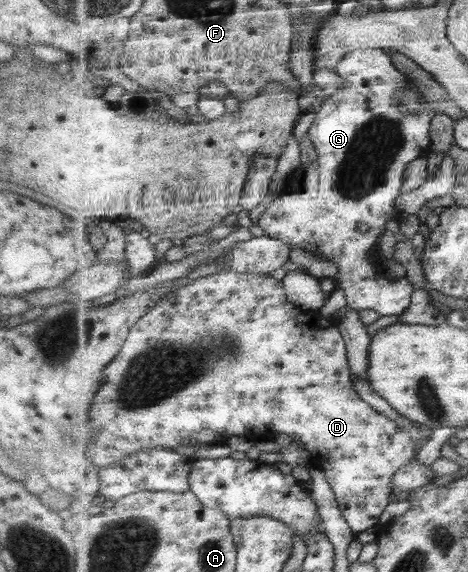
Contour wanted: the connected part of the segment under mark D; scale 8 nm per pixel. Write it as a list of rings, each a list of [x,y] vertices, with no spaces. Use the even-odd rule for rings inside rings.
[[[220,272],[213,273],[212,275],[207,275],[205,277],[200,277],[198,279],[193,280],[189,285],[185,285],[184,287],[178,288],[175,292],[171,292],[171,294],[167,294],[163,300],[161,300],[160,304],[157,307],[154,307],[145,317],[142,317],[137,325],[130,331],[128,340],[125,342],[125,345],[122,347],[121,353],[117,355],[117,358],[107,366],[105,370],[105,384],[101,386],[101,392],[97,394],[97,398],[93,400],[93,405],[91,405],[91,412],[89,412],[89,420],[91,420],[91,434],[89,434],[89,446],[85,448],[85,446],[78,446],[78,450],[88,451],[88,456],[95,462],[97,467],[105,468],[113,465],[113,463],[117,463],[119,461],[123,461],[123,459],[136,454],[137,452],[145,452],[147,450],[152,450],[153,448],[162,448],[174,450],[177,445],[182,444],[190,444],[193,447],[203,447],[203,446],[219,446],[219,445],[227,445],[227,440],[231,438],[231,436],[239,436],[245,437],[247,440],[255,442],[257,440],[269,440],[269,438],[273,438],[273,434],[287,434],[292,438],[292,441],[301,442],[307,450],[312,455],[312,461],[314,466],[322,466],[323,470],[325,470],[327,480],[330,482],[332,489],[336,492],[335,496],[341,505],[341,511],[343,511],[343,515],[351,525],[351,530],[355,532],[355,534],[359,534],[361,531],[370,530],[371,526],[375,526],[378,524],[379,516],[387,510],[387,506],[389,506],[389,502],[391,501],[391,494],[393,494],[393,476],[403,468],[403,466],[409,464],[411,460],[415,459],[417,448],[415,448],[415,443],[412,440],[411,432],[407,430],[407,428],[401,428],[398,426],[398,422],[395,420],[391,420],[391,418],[387,418],[387,416],[383,415],[376,408],[373,408],[371,404],[365,402],[364,399],[361,398],[361,395],[357,393],[356,386],[354,386],[354,375],[352,374],[352,368],[350,367],[349,357],[348,357],[348,344],[344,339],[344,334],[342,334],[341,328],[339,324],[334,323],[330,318],[320,316],[320,313],[315,310],[305,311],[300,307],[297,307],[295,304],[288,302],[288,298],[286,295],[286,290],[283,284],[283,281],[276,280],[271,277],[271,275],[265,274],[243,274],[243,272]]]

